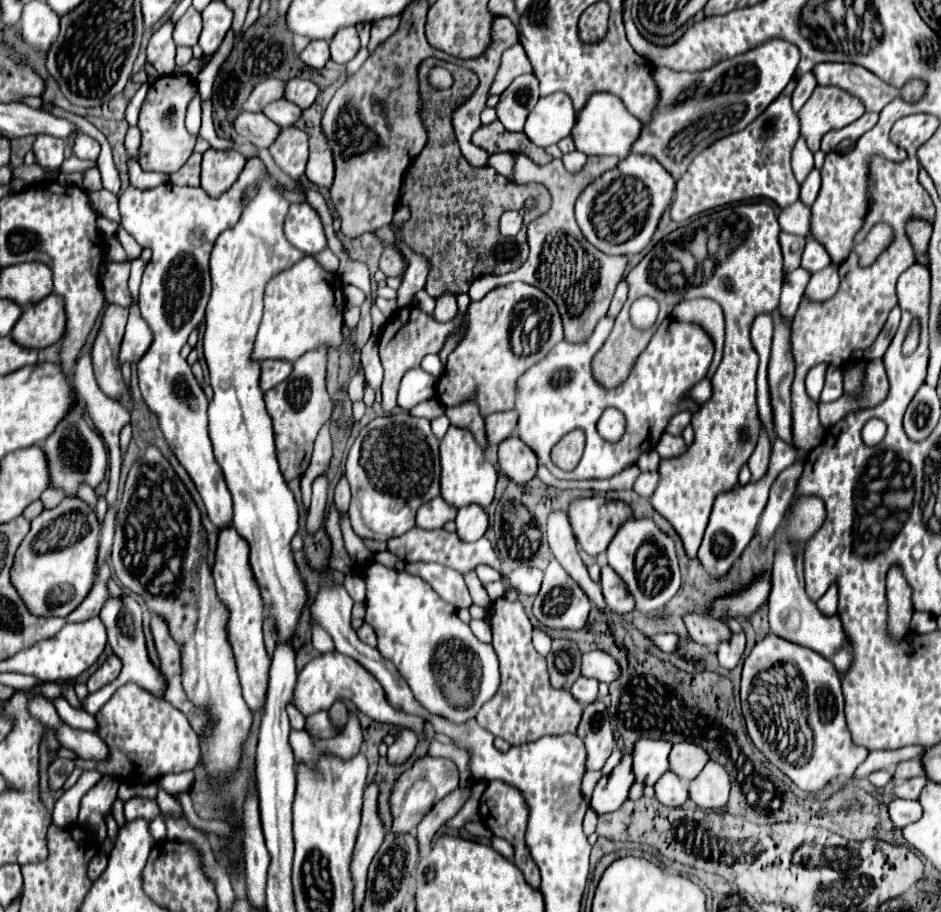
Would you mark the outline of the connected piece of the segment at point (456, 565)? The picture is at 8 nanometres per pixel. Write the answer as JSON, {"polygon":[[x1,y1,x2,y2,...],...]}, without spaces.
{"polygon":[[412,528,406,534,388,540,388,550,396,554,404,562,436,562,442,566,448,566,458,572,468,572,474,570,478,564,488,564,496,570,500,570,500,560,492,548,492,544,486,538,480,538,476,542,462,542,456,534,446,532,442,528,438,530,422,530,422,528]]}

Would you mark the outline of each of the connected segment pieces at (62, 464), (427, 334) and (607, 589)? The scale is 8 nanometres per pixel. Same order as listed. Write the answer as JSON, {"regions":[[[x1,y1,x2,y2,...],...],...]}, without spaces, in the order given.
{"regions":[[[78,398,72,404,72,412,64,416,64,420,56,426,56,432,48,436,42,448,44,448,44,454,48,456,50,486,64,490,66,496,76,496,82,484,88,484,90,488,98,488,100,482,104,480,104,474,108,468,108,452,102,436,88,426,84,418,84,404]],[[410,304,406,308,400,308,388,326,384,328,378,348,380,348,380,360,384,366,384,382,382,382,382,408,386,412,392,412,396,408,396,394,398,394,398,384,402,376,414,368,420,366,420,360,426,354,438,354,440,348,444,346,444,340,452,334,452,322,436,322,432,316,422,312,416,304]],[[602,566,600,584,602,584,604,600,612,612,622,616,634,610,634,598,628,594,626,584,620,580,620,576,610,566]]]}

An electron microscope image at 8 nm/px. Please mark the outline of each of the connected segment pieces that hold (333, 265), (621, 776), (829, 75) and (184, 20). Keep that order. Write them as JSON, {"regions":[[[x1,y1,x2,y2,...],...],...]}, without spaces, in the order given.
{"regions":[[[328,246,324,248,324,252,318,252,318,254,314,256,314,260,316,260,324,270,336,274,336,270,338,270,338,258,332,254,332,250,330,250]],[[624,752,622,762,596,784,596,788,592,792,592,802,590,802,592,810,598,816,606,814,606,812,614,812,628,798,628,790,632,784,634,784,632,756]],[[822,62,812,68,818,86,838,86,860,98,866,112,880,112,892,98,898,96,894,86,888,86,876,74,856,64]],[[190,6,186,14,176,22,174,28,174,42,176,46,194,46,198,42,198,36,202,32,202,16,200,12]]]}

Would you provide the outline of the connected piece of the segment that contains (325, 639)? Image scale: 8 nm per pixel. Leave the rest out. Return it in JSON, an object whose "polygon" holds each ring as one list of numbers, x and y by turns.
{"polygon":[[312,628,312,646,320,652,320,654,328,654,328,652,334,652,334,644,332,644,332,638,320,628]]}

